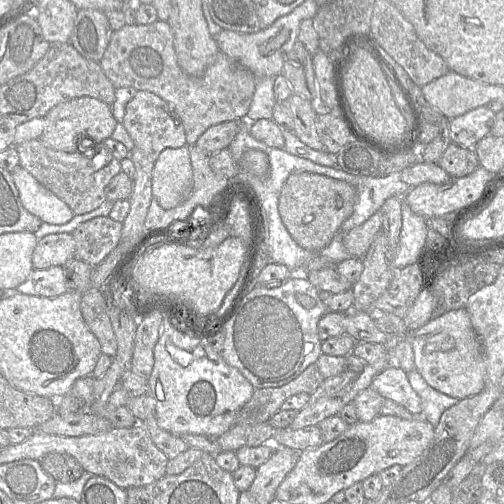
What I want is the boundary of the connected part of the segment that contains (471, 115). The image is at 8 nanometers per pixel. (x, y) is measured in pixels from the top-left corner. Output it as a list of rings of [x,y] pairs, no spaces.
[[[486,106],[475,108],[450,120],[450,140],[461,148],[473,149],[485,136],[490,134],[495,113]]]

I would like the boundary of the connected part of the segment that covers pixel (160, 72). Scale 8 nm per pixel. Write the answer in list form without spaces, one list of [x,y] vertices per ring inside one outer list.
[[[161,20],[146,25],[126,24],[121,29],[113,31],[99,65],[116,89],[133,87],[137,91],[150,91],[165,100],[180,118],[188,146],[195,145],[198,138],[213,125],[232,120],[245,120],[256,86],[253,73],[220,50],[203,75],[195,77],[186,74],[176,60],[171,27],[167,21]]]

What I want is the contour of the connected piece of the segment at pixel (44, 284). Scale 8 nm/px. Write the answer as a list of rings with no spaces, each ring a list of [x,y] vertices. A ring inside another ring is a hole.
[[[62,266],[34,269],[16,291],[25,295],[57,297],[68,291],[65,271]]]

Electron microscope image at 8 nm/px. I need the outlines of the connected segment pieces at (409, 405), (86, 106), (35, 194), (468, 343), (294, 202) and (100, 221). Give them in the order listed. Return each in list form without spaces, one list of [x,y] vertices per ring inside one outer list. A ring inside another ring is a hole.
[[[387,367],[374,377],[370,387],[385,399],[405,407],[413,416],[422,415],[421,399],[412,388],[403,369]]]
[[[82,96],[54,106],[45,116],[45,128],[39,138],[47,147],[67,153],[85,153],[84,146],[96,147],[114,131],[117,121],[111,106],[98,99]]]
[[[21,165],[14,168],[12,178],[17,187],[23,207],[42,222],[62,225],[69,222],[74,214],[68,205],[45,188]]]
[[[465,308],[431,318],[412,336],[415,368],[429,386],[457,400],[477,395],[485,388],[484,352]]]
[[[295,172],[284,183],[278,202],[283,224],[294,241],[311,252],[320,252],[339,232],[341,225],[353,213],[357,189],[345,181],[312,172]]]
[[[98,216],[78,225],[72,232],[75,240],[74,259],[96,267],[118,245],[122,223],[109,216]]]

